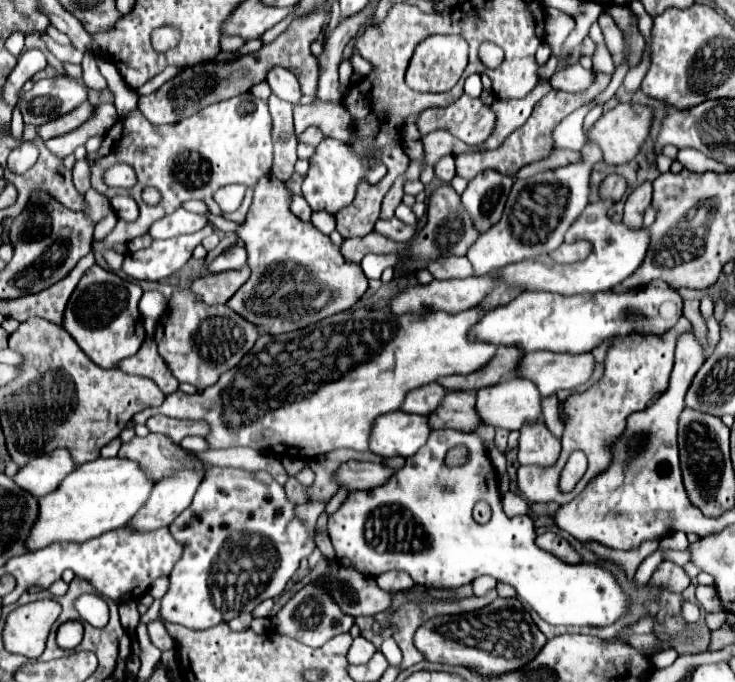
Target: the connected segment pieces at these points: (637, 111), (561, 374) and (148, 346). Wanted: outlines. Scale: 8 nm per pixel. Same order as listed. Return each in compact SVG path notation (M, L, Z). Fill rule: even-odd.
M617 104L613 110L603 114L587 132L585 138L591 144L597 144L603 152L603 162L607 164L625 164L635 158L639 146L645 142L651 126L651 108L643 104Z
M527 352L521 360L517 376L537 384L543 396L557 390L573 390L585 384L595 370L593 354L561 354L561 352Z
M151 338L143 342L141 350L135 356L125 358L119 364L119 368L127 374L139 374L139 376L151 378L163 390L163 394L171 394L179 386L173 374L169 374L169 368L165 366L163 358L157 354L157 344Z

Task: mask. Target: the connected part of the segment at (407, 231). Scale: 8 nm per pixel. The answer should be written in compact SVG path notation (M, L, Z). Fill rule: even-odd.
M395 216L391 220L377 220L377 226L375 226L375 230L379 234L385 234L387 238L391 238L395 242L409 242L415 236L417 228L419 228L419 224L413 224L413 226L411 224L403 224Z

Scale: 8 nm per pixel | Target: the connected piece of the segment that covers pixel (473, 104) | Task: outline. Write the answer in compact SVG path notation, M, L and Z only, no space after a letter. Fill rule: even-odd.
M463 94L447 108L427 108L417 120L419 132L425 136L433 130L445 128L471 148L479 148L495 128L493 108L483 104L481 98Z

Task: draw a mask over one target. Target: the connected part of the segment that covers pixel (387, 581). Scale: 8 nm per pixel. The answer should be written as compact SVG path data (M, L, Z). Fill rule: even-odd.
M385 572L381 576L375 578L377 586L387 590L387 592L401 592L401 590L409 590L413 588L413 580L409 578L409 574L405 572Z

